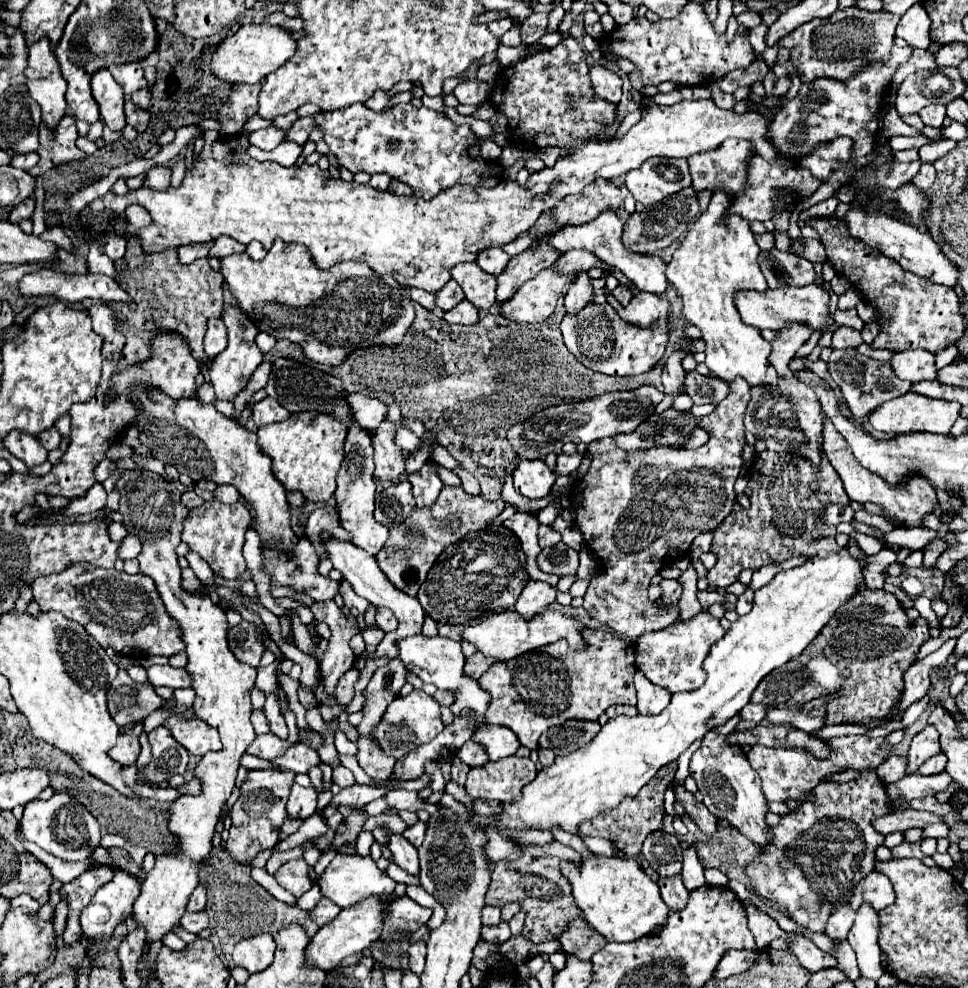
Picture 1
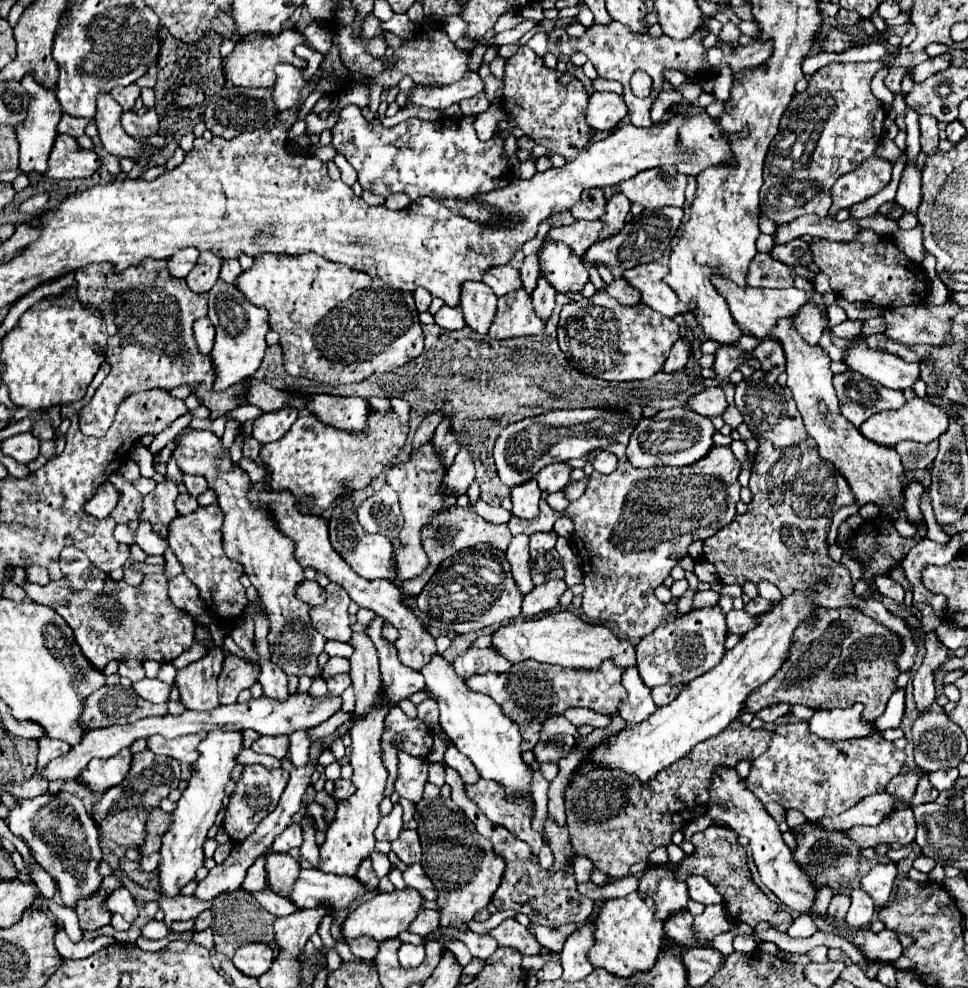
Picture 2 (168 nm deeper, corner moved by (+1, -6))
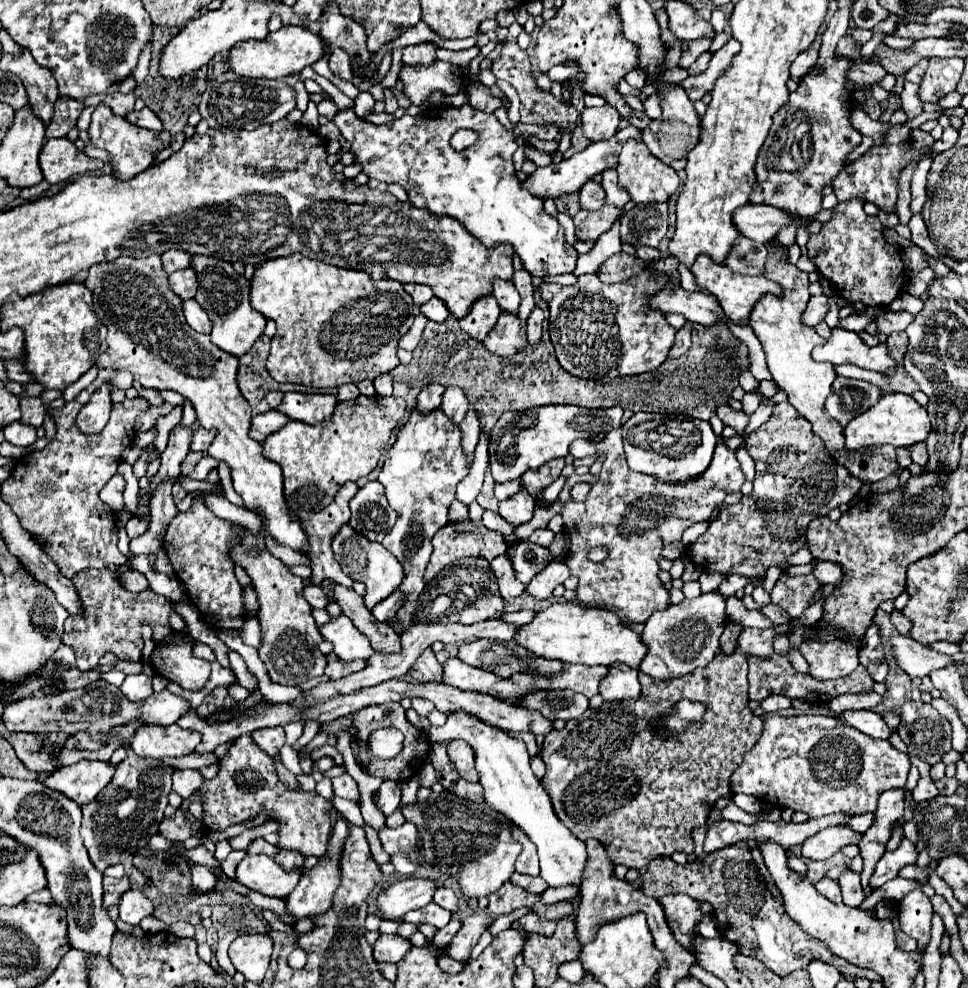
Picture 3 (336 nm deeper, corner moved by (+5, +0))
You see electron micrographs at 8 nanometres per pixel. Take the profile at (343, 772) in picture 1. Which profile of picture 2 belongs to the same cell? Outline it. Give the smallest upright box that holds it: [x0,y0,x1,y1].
[333,778,355,802]

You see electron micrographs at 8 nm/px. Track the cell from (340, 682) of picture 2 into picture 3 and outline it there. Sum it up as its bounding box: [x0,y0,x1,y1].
[325,660,365,680]

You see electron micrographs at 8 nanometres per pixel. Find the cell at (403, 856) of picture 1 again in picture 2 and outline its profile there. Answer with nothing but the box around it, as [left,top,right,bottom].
[403,864,437,900]

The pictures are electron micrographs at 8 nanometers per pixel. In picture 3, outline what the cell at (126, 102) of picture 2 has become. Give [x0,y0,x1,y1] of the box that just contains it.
[105,92,135,118]

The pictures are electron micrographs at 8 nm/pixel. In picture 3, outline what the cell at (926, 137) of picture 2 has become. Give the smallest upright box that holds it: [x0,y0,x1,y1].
[911,158,931,214]

